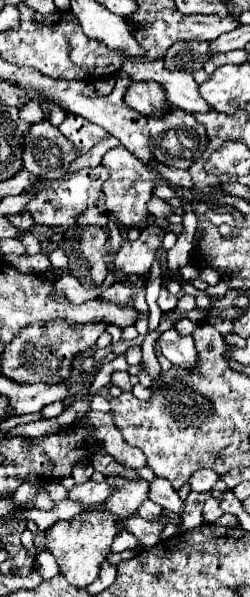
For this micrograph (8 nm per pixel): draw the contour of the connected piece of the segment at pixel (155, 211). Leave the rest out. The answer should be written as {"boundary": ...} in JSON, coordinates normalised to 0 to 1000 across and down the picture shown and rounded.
{"boundary":[[[608,328],[588,342],[592,353],[604,360],[624,365],[676,363],[684,360],[684,343],[668,343],[656,335],[632,332],[628,328]]]}

